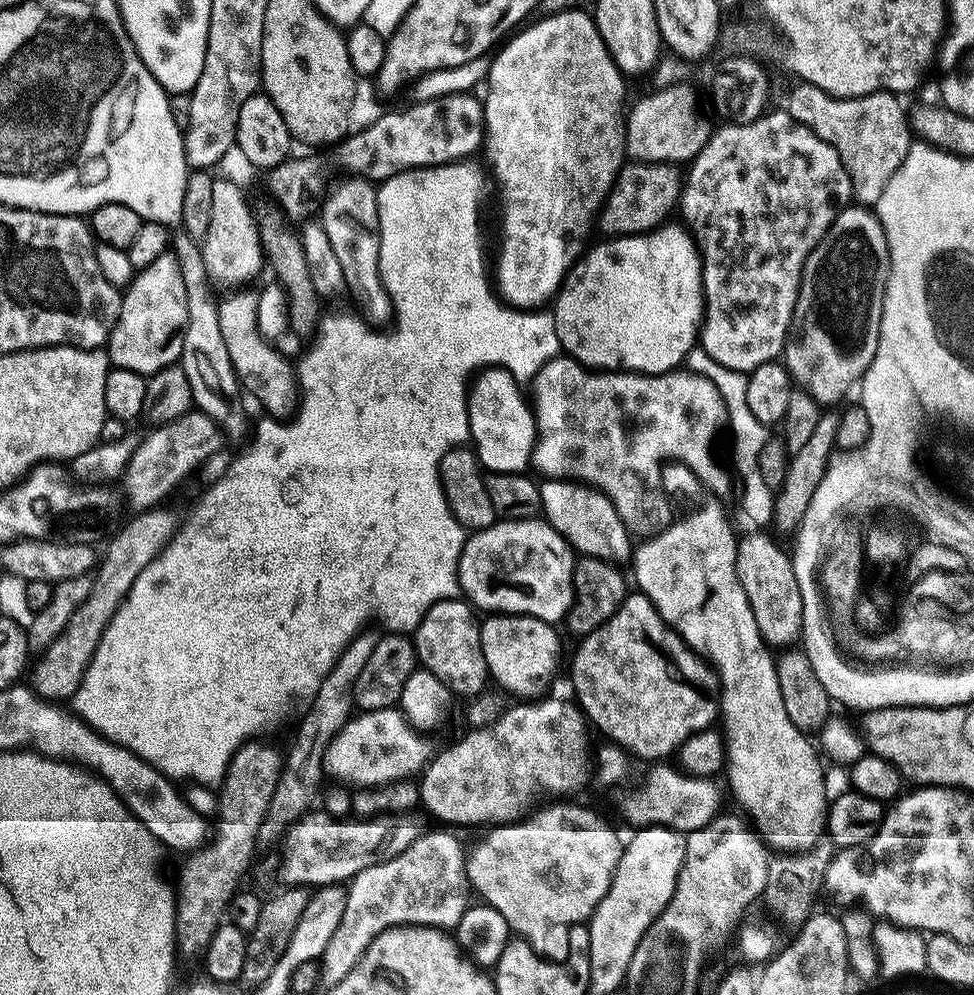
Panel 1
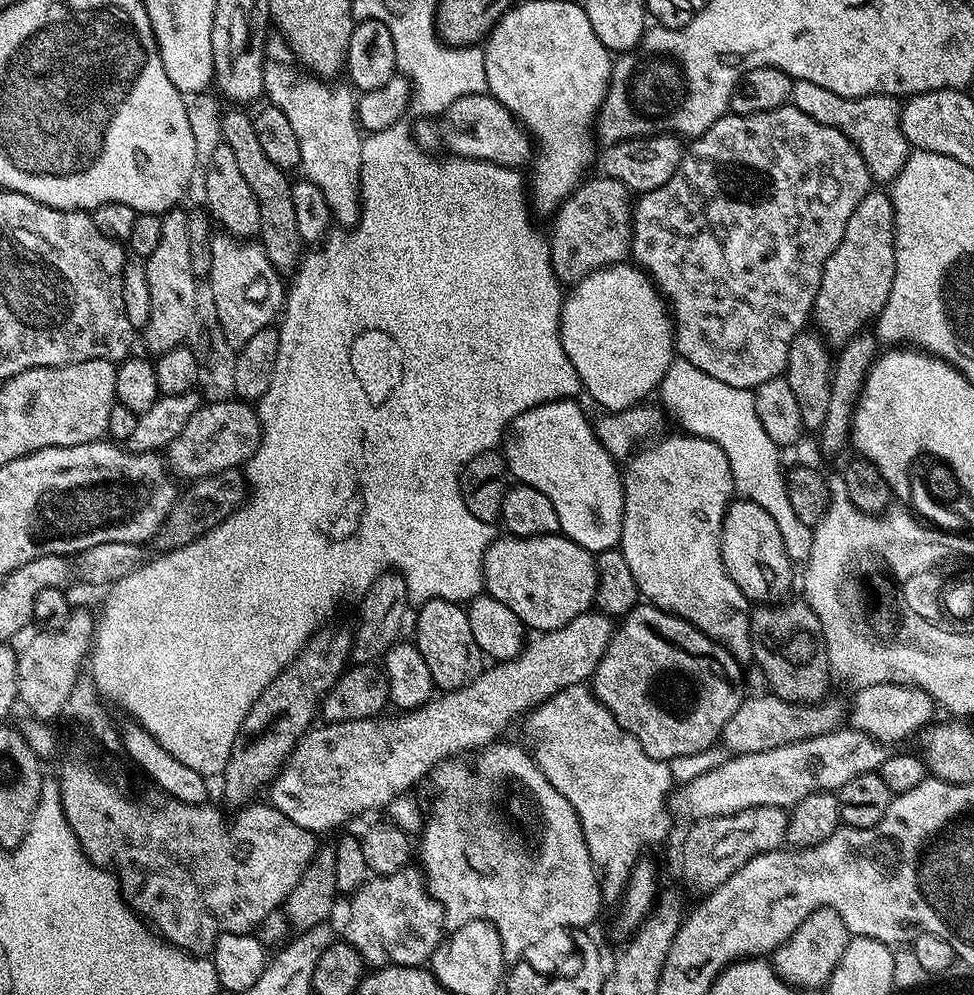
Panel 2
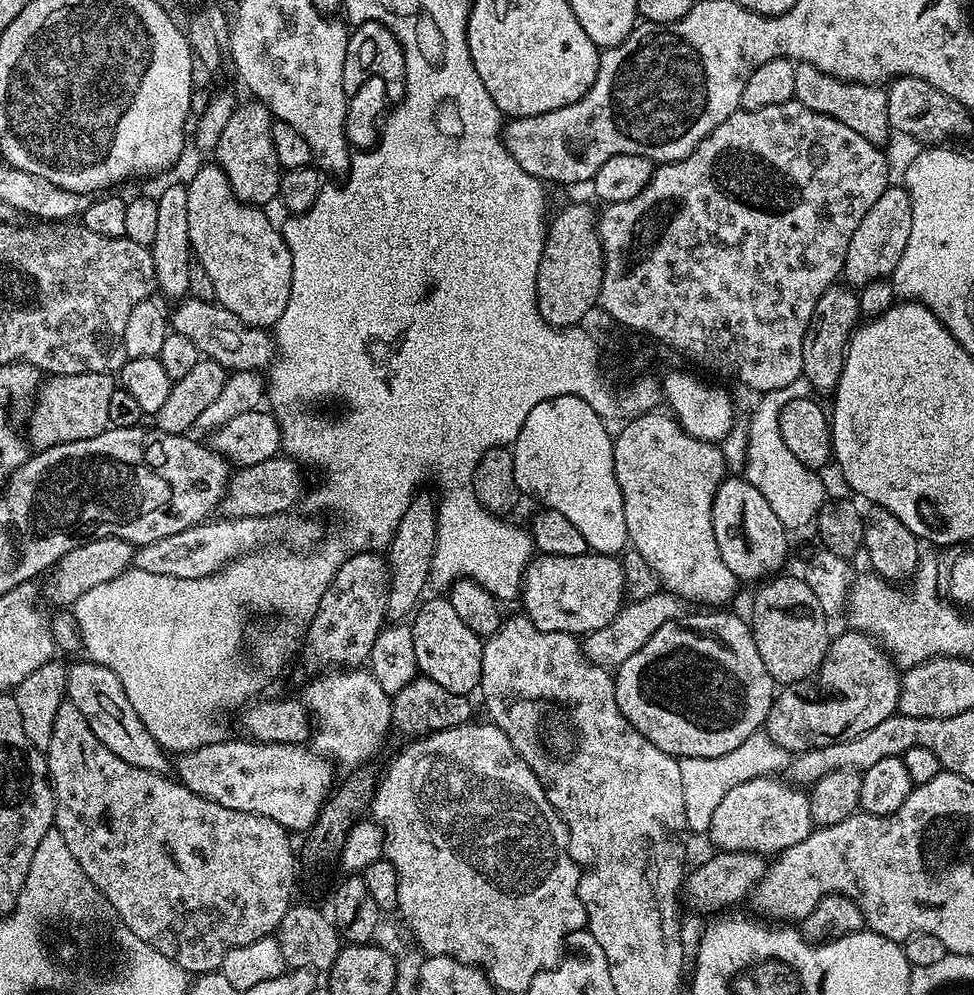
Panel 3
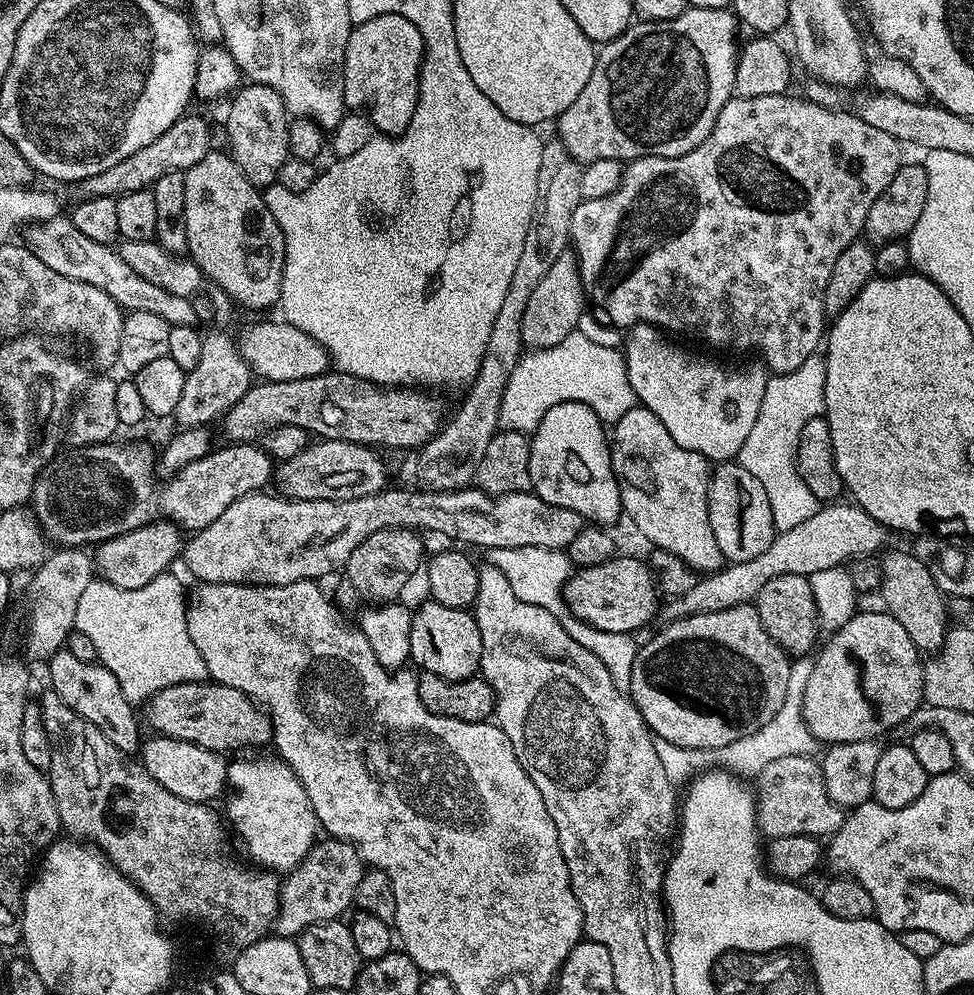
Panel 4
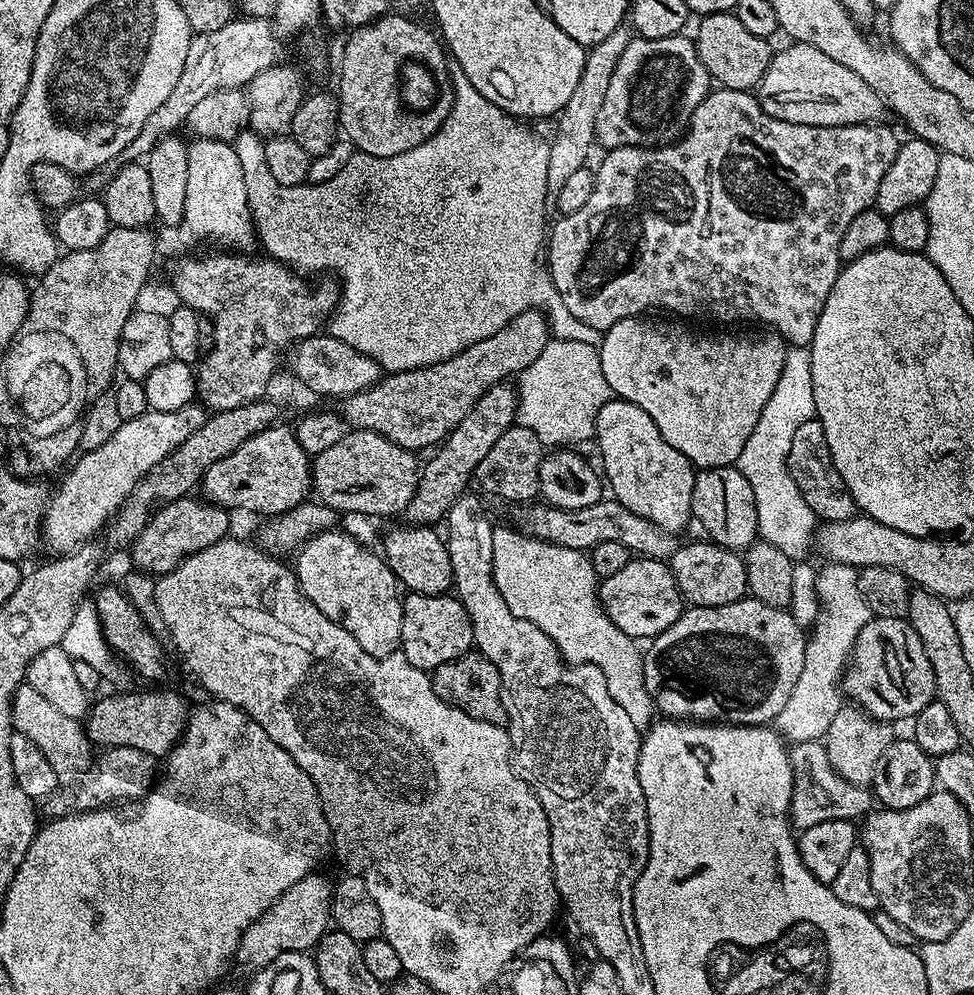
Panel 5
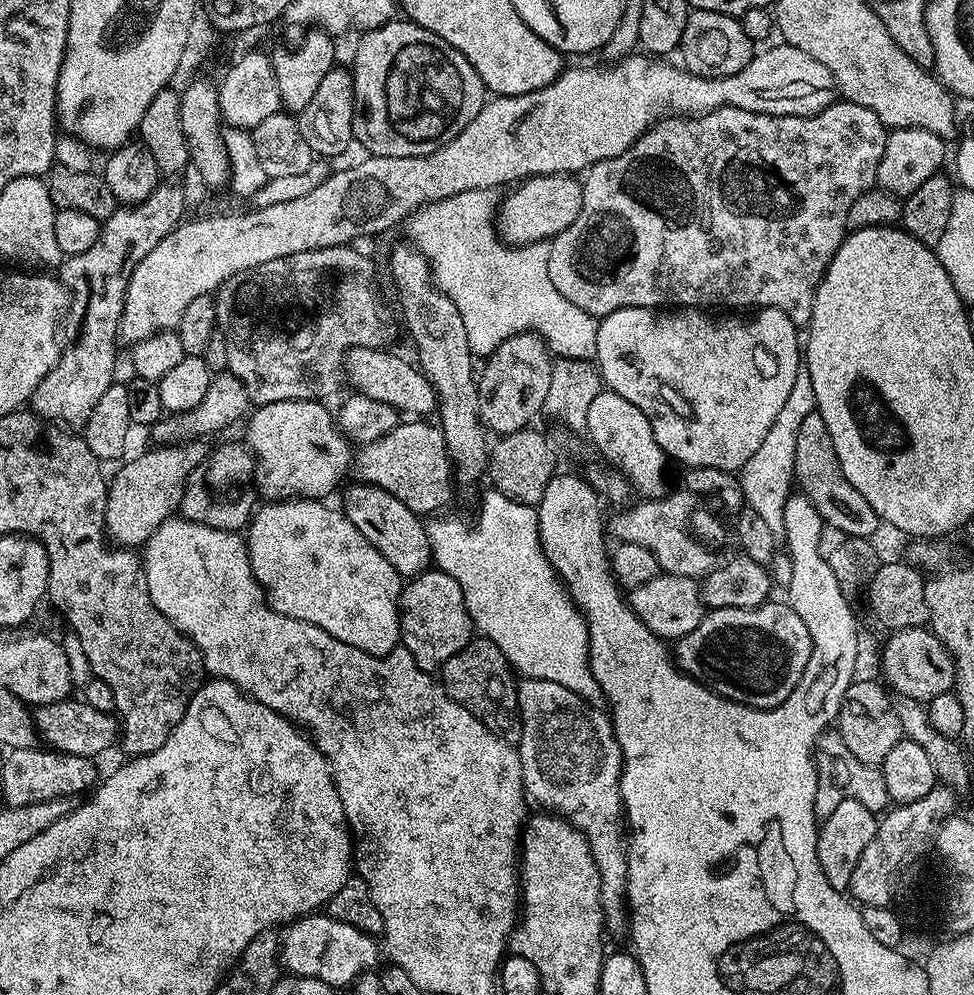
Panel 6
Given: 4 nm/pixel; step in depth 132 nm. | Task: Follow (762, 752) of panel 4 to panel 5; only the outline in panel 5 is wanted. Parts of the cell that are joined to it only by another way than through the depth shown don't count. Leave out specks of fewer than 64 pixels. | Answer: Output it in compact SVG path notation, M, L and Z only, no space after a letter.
M829 561L822 566L824 567L817 569L816 576L819 608L811 632L806 638L801 677L772 723L775 731L792 744L798 741L821 741L828 732L835 715L844 705L841 682L851 659L853 644L866 622L874 618L869 603L858 589L859 571L836 561Z

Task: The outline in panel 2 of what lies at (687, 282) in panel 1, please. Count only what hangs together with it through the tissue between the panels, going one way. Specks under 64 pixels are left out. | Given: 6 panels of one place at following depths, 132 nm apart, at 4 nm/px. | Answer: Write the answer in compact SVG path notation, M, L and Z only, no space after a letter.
M632 262L609 264L571 285L569 292L572 293L563 297L560 306L560 341L586 396L588 392L589 398L601 404L605 413L621 412L647 401L648 395L659 389L666 370L670 370L670 362L677 355L672 318L652 277Z

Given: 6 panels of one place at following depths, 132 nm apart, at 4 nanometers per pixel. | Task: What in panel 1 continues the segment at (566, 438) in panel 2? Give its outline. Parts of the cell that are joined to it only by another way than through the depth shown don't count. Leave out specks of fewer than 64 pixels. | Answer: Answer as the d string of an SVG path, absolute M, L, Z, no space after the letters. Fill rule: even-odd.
M499 366L483 369L471 383L468 394L470 440L476 447L481 467L489 473L527 473L532 464L532 451L538 437L536 413L529 405L528 408L524 405L520 388L517 380ZM544 478L539 481L540 497L544 503L543 519L572 545L580 556L593 556L609 562L627 561L634 551L634 540L627 526L618 518L618 510L606 493L574 480Z

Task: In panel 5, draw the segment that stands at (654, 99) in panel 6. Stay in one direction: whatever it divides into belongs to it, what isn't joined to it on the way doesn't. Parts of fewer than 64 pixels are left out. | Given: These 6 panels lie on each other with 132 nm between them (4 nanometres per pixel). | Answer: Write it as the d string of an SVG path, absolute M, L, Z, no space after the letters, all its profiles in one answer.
M792 42L788 46L773 55L766 74L754 89L766 114L806 126L875 124L885 119L884 100L854 70L834 62L810 44Z

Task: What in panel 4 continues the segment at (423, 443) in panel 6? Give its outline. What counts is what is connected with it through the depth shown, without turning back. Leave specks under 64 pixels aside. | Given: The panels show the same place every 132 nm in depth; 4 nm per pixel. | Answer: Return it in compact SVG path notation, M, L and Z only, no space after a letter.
M317 439L294 458L281 460L274 468L274 488L287 500L349 500L374 496L389 483L384 460L375 447L345 440Z

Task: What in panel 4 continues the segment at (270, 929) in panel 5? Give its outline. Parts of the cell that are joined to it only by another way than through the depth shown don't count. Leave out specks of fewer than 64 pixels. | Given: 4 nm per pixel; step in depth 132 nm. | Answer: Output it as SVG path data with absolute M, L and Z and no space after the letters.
M335 838L323 840L312 845L303 862L287 873L280 885L280 905L274 921L277 936L299 937L310 926L341 919L343 912L353 907L366 866L355 845Z

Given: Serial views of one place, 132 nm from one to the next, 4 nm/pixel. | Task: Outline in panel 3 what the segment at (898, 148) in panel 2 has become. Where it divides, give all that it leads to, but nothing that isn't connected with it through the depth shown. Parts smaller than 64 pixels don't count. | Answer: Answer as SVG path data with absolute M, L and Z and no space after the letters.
M796 64L794 74L794 99L802 106L815 112L826 114L842 126L850 126L854 134L862 134L866 142L884 146L890 133L888 123L888 93L883 87L875 84L853 84L850 80L839 80L837 76L826 74L809 64Z

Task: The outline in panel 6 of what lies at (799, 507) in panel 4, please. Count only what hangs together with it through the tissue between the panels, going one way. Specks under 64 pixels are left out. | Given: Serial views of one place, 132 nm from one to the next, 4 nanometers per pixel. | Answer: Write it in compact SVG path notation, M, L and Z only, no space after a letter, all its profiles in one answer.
M801 366L798 378L794 378L794 386L786 397L785 404L782 405L782 411L778 413L778 418L774 418L774 426L770 426L766 438L762 438L762 446L754 450L750 462L746 462L738 472L745 505L752 508L778 538L783 537L786 502L794 492L794 445L798 442L798 429L801 428L806 414L814 411L816 411L814 382L810 382L808 367Z

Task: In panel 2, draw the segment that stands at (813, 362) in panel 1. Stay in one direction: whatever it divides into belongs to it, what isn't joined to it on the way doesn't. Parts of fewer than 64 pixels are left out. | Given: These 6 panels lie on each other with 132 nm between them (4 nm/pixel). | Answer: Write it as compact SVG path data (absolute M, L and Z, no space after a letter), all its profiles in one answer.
M870 190L866 198L858 202L858 210L854 210L854 214L850 214L850 222L846 222L846 234L842 234L842 242L838 242L834 254L826 258L826 266L822 270L822 282L816 295L814 324L816 320L815 327L819 335L832 346L842 345L854 334L865 331L886 306L894 286L894 206L887 191L876 191Z

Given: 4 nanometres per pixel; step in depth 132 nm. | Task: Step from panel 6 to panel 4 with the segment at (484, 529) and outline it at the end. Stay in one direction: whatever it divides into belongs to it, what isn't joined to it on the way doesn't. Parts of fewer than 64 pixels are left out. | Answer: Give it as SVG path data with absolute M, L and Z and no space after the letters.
M526 546L525 548L493 548L490 552L491 563L502 570L502 574L506 574L506 582L510 582L510 590L514 590L516 597L522 602L530 602L534 606L542 606L550 614L554 614L560 620L561 626L570 634L570 638L574 638L574 642L578 642L582 646L586 646L586 650L590 650L594 654L594 658L598 658L598 662L602 662L602 666L606 666L606 670L610 670L610 674L614 678L614 686L618 686L618 690L622 693L628 692L630 686L630 674L634 666L634 658L638 647L637 641L627 632L600 632L594 626L590 626L586 622L582 622L578 617L573 616L568 611L568 605L564 603L563 590L564 584L568 581L569 576L574 571L574 565L568 558L567 551L557 550L554 548L539 548L538 546Z

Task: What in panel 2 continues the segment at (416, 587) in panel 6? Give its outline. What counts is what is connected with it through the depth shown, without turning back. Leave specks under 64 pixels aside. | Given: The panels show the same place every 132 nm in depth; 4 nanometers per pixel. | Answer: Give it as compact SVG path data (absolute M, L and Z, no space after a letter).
M434 599L419 605L417 612L420 613L416 616L414 643L422 658L426 658L433 685L444 692L452 692L474 682L485 667L486 657L478 642L474 642L467 611L457 601Z

